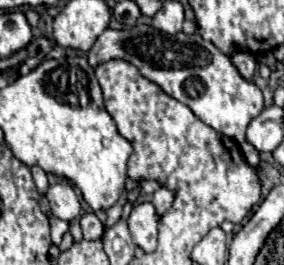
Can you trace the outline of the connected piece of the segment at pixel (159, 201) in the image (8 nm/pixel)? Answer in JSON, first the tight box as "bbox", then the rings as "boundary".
{"bbox":[152,188,174,216],"boundary":[[[166,188],[156,190],[154,196],[152,196],[152,204],[154,204],[154,208],[156,208],[156,214],[158,214],[158,216],[164,216],[164,214],[170,210],[172,200],[174,200],[174,192],[168,192]]]}

